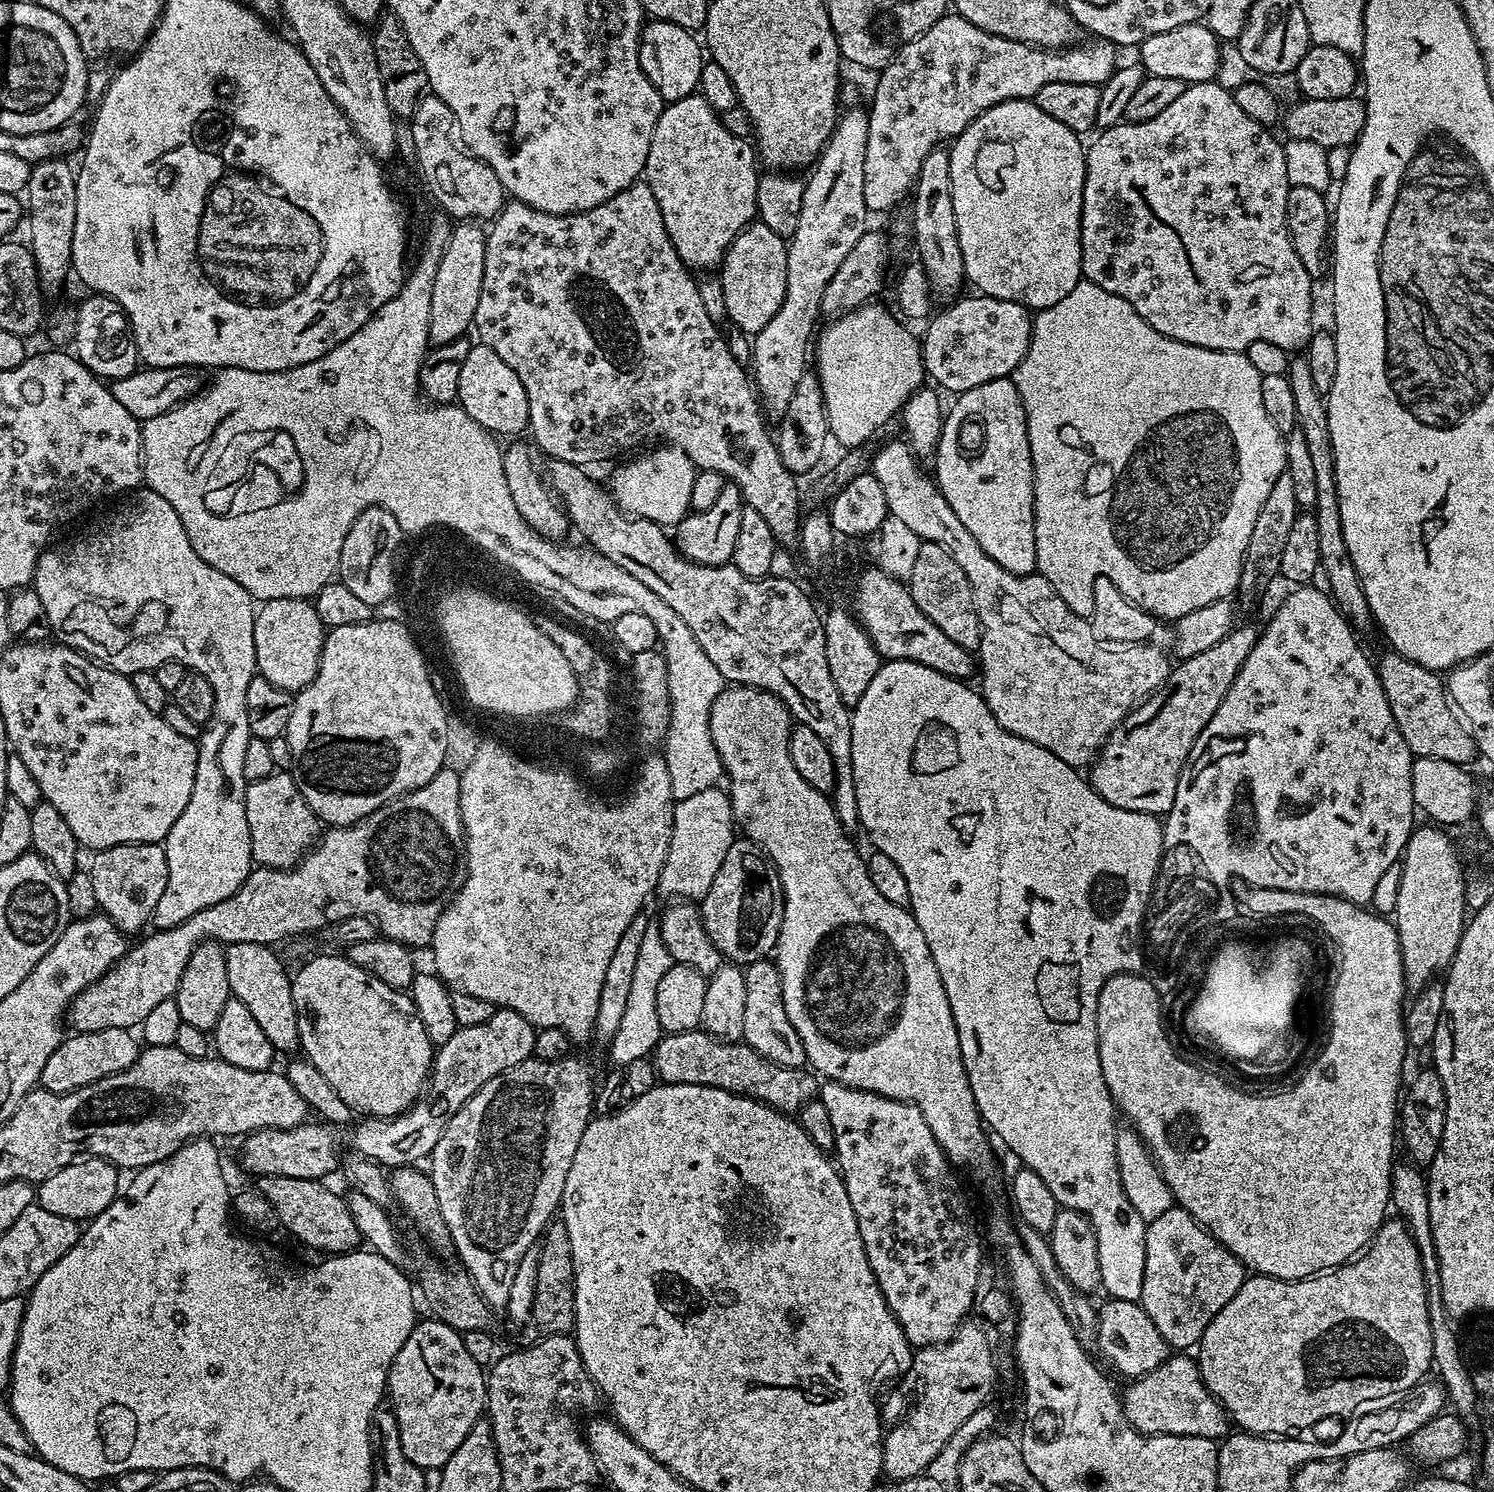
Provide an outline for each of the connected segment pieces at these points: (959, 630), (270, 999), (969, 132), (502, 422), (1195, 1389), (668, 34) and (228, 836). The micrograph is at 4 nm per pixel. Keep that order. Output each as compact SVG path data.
M929 540L921 543L918 550L918 559L914 565L914 571L906 582L908 593L914 598L918 610L942 630L942 634L947 634L953 642L958 642L958 646L969 650L976 650L980 647L980 619L974 606L972 597L972 587L962 574L962 566L954 562L952 555L940 544L935 544Z
M254 942L227 945L224 948L226 978L230 978L232 996L241 1000L250 1009L250 1014L254 1014L266 1038L270 1038L273 1049L277 1053L297 1051L300 1048L300 1035L298 1014L294 1010L292 976L284 969L285 961L272 952L275 951L269 945Z
M1007 100L998 106L990 106L990 110L974 118L974 122L970 122L970 126L966 126L966 130L962 130L962 134L951 141L950 190L953 192L958 246L962 246L962 262L967 283L973 284L977 293L1002 298L1006 302L1018 302L1029 310L1039 310L1062 302L1062 298L1066 298L1066 294L1070 294L1070 290L1078 286L1082 278L1082 190L1086 178L1086 148L1083 143L1080 145L1080 140L1077 133L1062 126L1062 122L1050 118L1050 114L1043 112L1032 100Z
M479 342L471 345L469 354L462 363L456 400L459 407L463 408L466 414L470 414L470 418L474 418L474 422L478 422L478 426L482 426L487 432L491 432L497 437L512 436L508 438L516 438L519 437L516 436L519 432L522 434L528 432L530 406L526 402L526 390L522 387L518 374L514 374L514 370L510 370L510 366L506 366L506 362L502 362L502 358L498 358L498 354L494 354L494 350L490 350L490 346Z
M1188 1354L1169 1355L1162 1366L1150 1370L1150 1374L1135 1377L1128 1389L1123 1389L1124 1416L1130 1426L1142 1434L1178 1434L1194 1438L1210 1438L1219 1441L1229 1435L1230 1417L1226 1409L1210 1394L1202 1382L1200 1365Z
M661 20L645 23L641 32L639 65L667 103L693 95L699 89L704 63L706 63L704 48L695 33Z
M140 486L127 500L128 504L113 514L104 532L61 548L45 548L36 563L31 587L42 598L47 627L56 631L55 639L59 643L76 648L129 678L136 672L153 671L157 664L167 660L177 660L185 669L202 674L214 690L214 710L202 726L196 746L198 762L190 802L186 802L186 810L182 810L178 822L170 826L170 834L162 842L168 881L150 921L151 927L159 930L176 928L186 918L198 914L198 910L230 898L254 867L250 826L246 826L246 790L250 782L242 774L242 765L246 746L254 739L250 718L246 718L246 686L258 674L254 654L257 609L251 594L242 590L234 578L226 578L222 570L214 570L210 562L198 558L194 546L190 546L190 538L186 538L182 518L178 518L174 506L162 494Z

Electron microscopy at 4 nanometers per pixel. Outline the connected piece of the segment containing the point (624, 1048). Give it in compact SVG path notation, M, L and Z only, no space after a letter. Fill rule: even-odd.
M649 926L646 935L642 937L642 947L638 953L638 962L634 966L630 995L626 1001L626 1010L622 1013L622 1023L618 1025L618 1034L607 1045L608 1052L612 1055L613 1065L623 1066L630 1062L648 1060L656 1043L660 1040L662 1029L658 1022L658 985L666 975L666 970L673 966L670 950L666 950L666 942L662 942L659 927Z

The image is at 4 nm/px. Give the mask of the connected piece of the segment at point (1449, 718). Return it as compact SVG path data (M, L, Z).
M1391 650L1385 652L1385 656L1376 664L1376 673L1380 676L1382 690L1386 690L1386 702L1390 702L1390 714L1394 714L1394 722L1398 730L1402 730L1402 738L1406 738L1406 746L1410 746L1413 757L1442 758L1446 762L1454 762L1461 766L1471 765L1471 760L1477 759L1478 756L1476 738L1458 715L1457 709L1450 703L1445 681L1426 666L1418 666L1418 662L1410 662Z

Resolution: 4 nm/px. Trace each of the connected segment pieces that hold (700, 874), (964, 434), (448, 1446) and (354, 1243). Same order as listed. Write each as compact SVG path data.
M717 786L710 790L701 790L699 794L694 794L690 798L682 798L676 801L676 809L674 810L674 826L672 827L672 837L670 838L670 850L666 854L666 862L662 866L662 874L660 875L660 883L658 885L659 895L672 896L668 898L679 898L684 902L699 902L704 899L706 890L710 890L710 882L714 882L714 874L718 874L718 870L722 867L722 858L726 858L726 850L730 850L734 839L734 821L732 818L732 798L728 795L723 787Z
M1010 378L1003 380L991 380L982 386L974 386L974 390L966 390L959 393L955 397L956 400L952 404L952 409L947 409L944 417L944 428L940 431L940 441L936 447L934 463L936 463L936 472L934 471L934 479L940 488L942 498L946 498L946 502L950 502L950 510L954 510L954 514L958 514L958 519L962 521L962 526L966 526L966 530L970 530L970 535L978 542L978 546L982 546L982 550L990 558L994 558L994 562L998 562L998 566L1002 566L1002 570L1010 570L1010 574L1015 576L1030 576L1036 572L1036 539L1034 538L1034 466L1032 465L1032 455L1030 454L1030 438L1026 430L1026 410L1022 406L1022 398L1016 389L1016 383Z
M435 1318L421 1319L388 1371L386 1400L398 1422L402 1454L419 1468L443 1468L486 1412L485 1369L466 1350L463 1335Z
M282 1174L262 1176L258 1189L277 1212L279 1227L297 1236L308 1248L317 1248L320 1254L339 1254L359 1249L362 1239L343 1195L331 1192L327 1183L306 1178L286 1178Z

